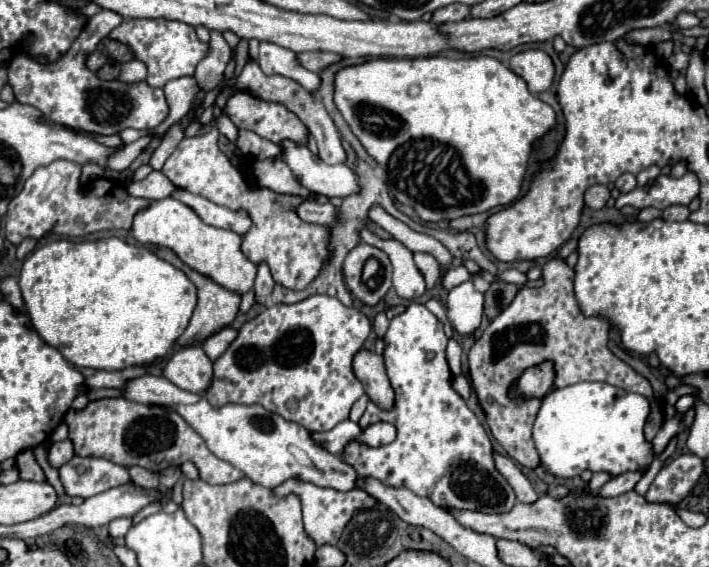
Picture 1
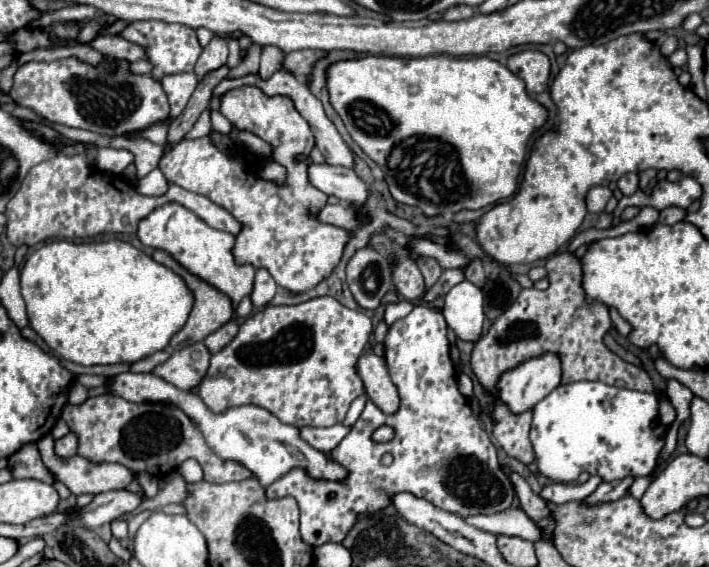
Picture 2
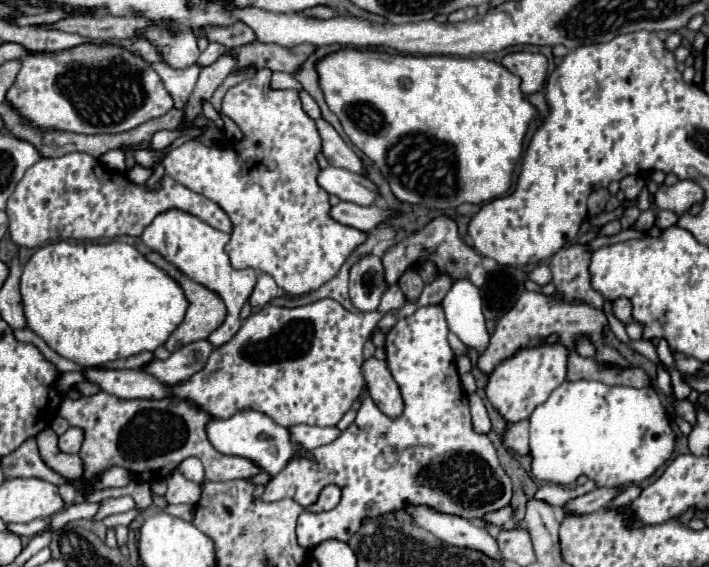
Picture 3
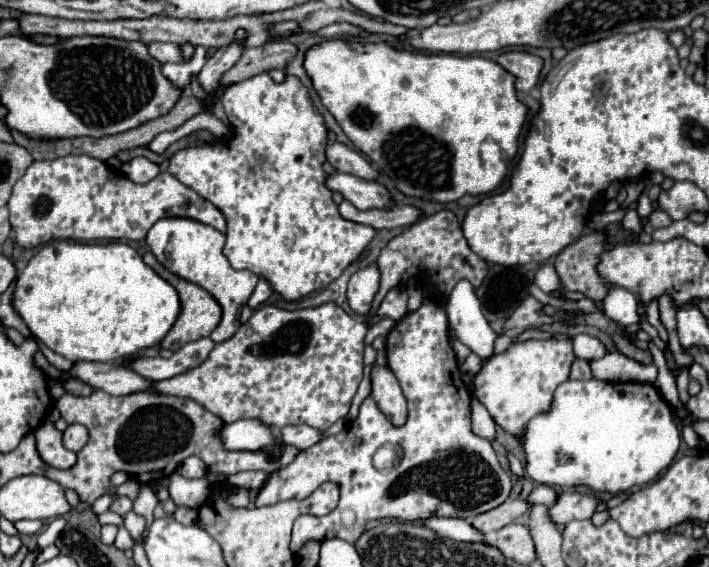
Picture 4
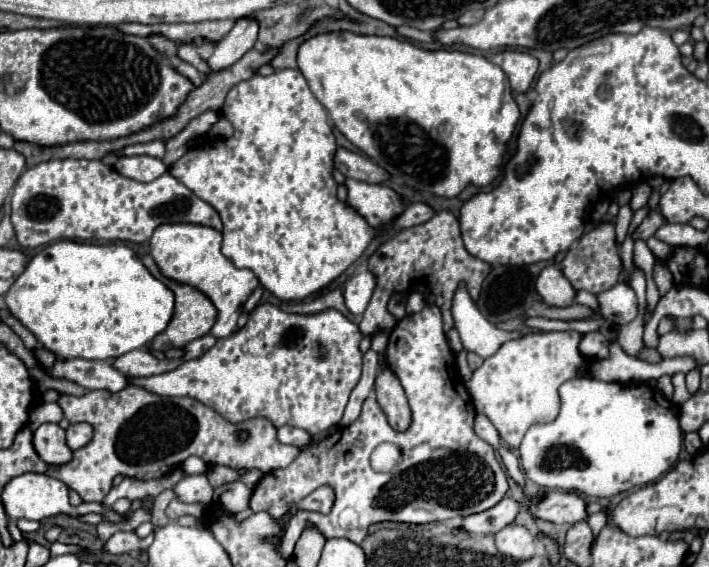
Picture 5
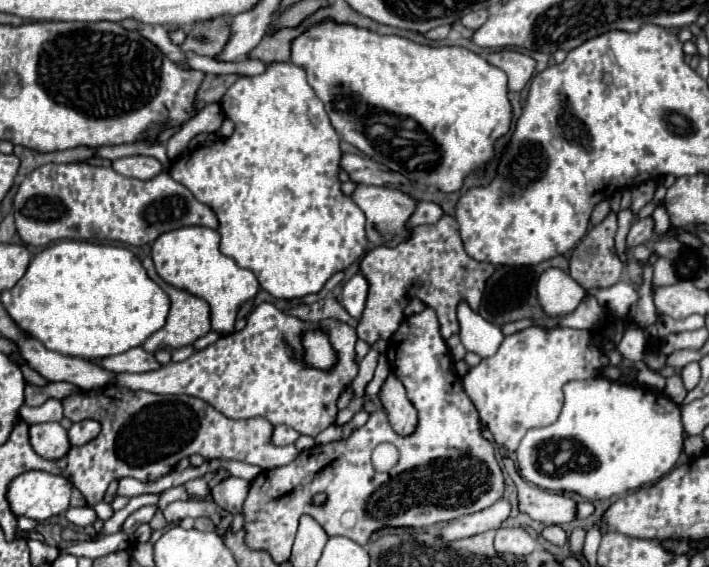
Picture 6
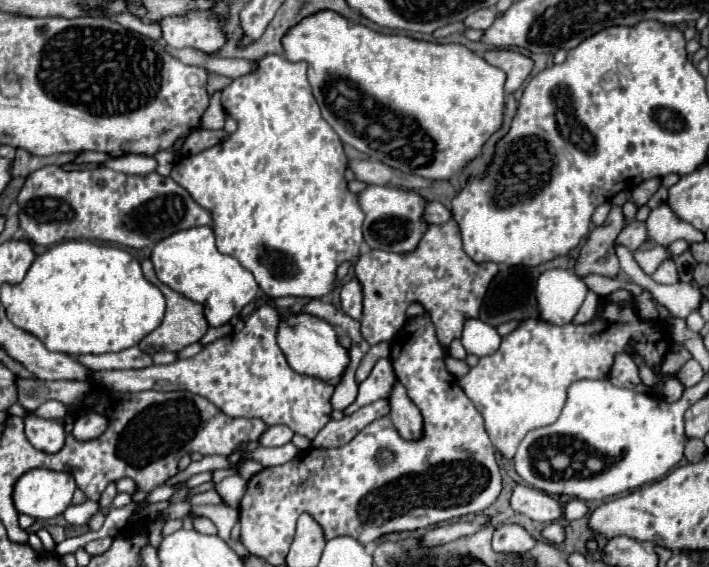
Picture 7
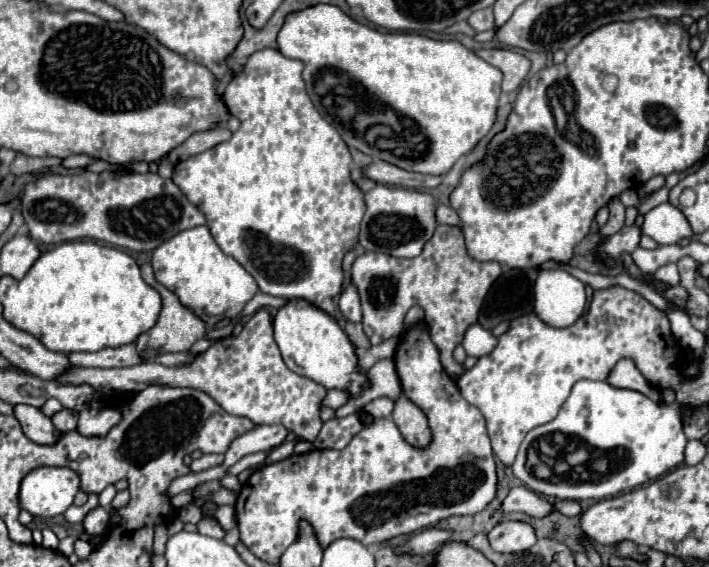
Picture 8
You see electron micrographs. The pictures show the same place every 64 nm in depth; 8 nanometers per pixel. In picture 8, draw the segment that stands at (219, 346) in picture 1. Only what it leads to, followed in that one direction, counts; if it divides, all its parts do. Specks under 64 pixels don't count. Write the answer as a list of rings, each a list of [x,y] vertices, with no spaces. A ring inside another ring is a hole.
[[[206,226],[184,230],[160,244],[152,254],[152,268],[156,280],[174,292],[182,306],[192,310],[208,328],[224,318],[236,318],[258,292],[256,280],[220,250]]]

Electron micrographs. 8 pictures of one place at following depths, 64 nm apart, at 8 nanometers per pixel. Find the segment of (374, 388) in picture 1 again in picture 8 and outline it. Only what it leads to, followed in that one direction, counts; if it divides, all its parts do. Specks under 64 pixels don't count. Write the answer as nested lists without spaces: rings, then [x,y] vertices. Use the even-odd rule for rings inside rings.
[[[400,396],[396,400],[392,418],[394,418],[394,424],[398,426],[400,434],[404,436],[404,440],[408,444],[412,444],[414,448],[426,448],[426,446],[430,446],[432,432],[430,432],[430,426],[428,426],[428,418],[406,396]]]

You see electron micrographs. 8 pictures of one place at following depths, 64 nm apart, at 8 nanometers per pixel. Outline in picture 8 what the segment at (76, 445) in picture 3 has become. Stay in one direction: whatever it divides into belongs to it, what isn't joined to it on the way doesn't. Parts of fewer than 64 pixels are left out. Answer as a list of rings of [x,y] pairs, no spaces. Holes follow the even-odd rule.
[[[108,406],[104,410],[86,408],[80,412],[76,430],[80,430],[84,436],[104,436],[120,420],[122,420],[122,408],[116,408],[116,406]]]

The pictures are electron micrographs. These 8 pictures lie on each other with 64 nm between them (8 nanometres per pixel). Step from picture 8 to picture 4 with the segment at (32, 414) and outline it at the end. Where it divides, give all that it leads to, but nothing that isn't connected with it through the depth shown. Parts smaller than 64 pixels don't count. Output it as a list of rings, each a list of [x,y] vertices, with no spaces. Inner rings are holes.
[[[44,422],[40,428],[34,430],[34,434],[36,434],[38,454],[48,466],[60,470],[68,470],[74,466],[76,452],[64,448],[62,432],[52,422]]]

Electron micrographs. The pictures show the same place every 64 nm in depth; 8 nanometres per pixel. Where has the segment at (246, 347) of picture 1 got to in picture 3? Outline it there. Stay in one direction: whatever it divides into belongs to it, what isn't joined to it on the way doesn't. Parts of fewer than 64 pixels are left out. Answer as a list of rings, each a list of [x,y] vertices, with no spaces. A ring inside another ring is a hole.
[[[396,284],[386,290],[378,310],[366,314],[348,312],[330,298],[298,308],[266,304],[242,324],[230,342],[212,350],[200,372],[170,386],[170,392],[200,404],[214,418],[256,410],[286,428],[294,424],[336,426],[364,388],[364,342],[386,312],[404,304],[406,296]]]

